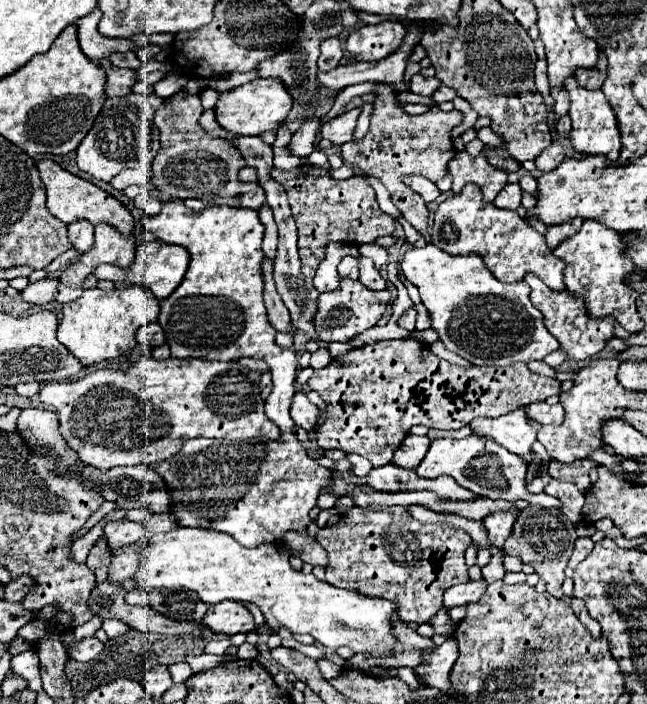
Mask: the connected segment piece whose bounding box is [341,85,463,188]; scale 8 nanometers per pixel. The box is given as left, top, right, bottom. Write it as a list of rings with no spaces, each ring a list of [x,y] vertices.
[[[379,85],[375,94],[377,100],[373,102],[375,110],[371,116],[371,128],[365,138],[341,146],[343,160],[359,168],[365,176],[377,178],[385,188],[393,186],[395,182],[399,184],[401,178],[413,174],[435,180],[443,178],[447,164],[453,158],[453,142],[449,132],[455,124],[463,122],[463,114],[459,110],[441,112],[439,108],[435,108],[425,114],[410,115],[400,108],[395,93],[388,85]]]

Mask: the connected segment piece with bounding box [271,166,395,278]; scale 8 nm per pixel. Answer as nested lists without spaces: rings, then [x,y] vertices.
[[[299,166],[291,172],[273,170],[271,174],[279,174],[279,182],[289,196],[289,204],[293,210],[293,218],[299,230],[299,256],[301,256],[301,272],[305,278],[313,278],[319,260],[325,254],[327,242],[351,242],[351,244],[367,244],[373,242],[377,236],[389,236],[393,232],[393,218],[381,212],[379,204],[371,200],[365,202],[363,198],[349,198],[345,194],[337,194],[335,190],[343,188],[371,188],[365,176],[351,176],[347,180],[333,180],[327,176],[327,170],[317,166]]]

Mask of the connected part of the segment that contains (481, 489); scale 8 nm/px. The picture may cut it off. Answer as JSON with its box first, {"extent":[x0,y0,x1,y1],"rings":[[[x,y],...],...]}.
{"extent":[415,436,560,508],"rings":[[[467,436],[463,440],[451,440],[451,438],[437,438],[431,442],[429,452],[421,460],[421,464],[415,468],[415,472],[423,478],[437,478],[441,474],[453,476],[463,488],[475,492],[483,498],[503,498],[509,502],[515,502],[519,498],[529,500],[531,505],[541,508],[560,508],[560,501],[544,492],[532,494],[525,490],[525,474],[527,474],[527,462],[511,452],[507,452],[503,446],[499,446],[495,440],[487,436]]]}

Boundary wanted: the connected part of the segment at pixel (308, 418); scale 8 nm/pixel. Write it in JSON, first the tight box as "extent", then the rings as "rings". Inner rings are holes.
{"extent":[291,392,319,430],"rings":[[[297,392],[291,400],[291,416],[295,420],[295,424],[299,428],[305,428],[305,430],[313,430],[315,422],[317,422],[317,414],[319,414],[319,408],[315,404],[309,402],[309,398],[305,396],[305,392]]]}

